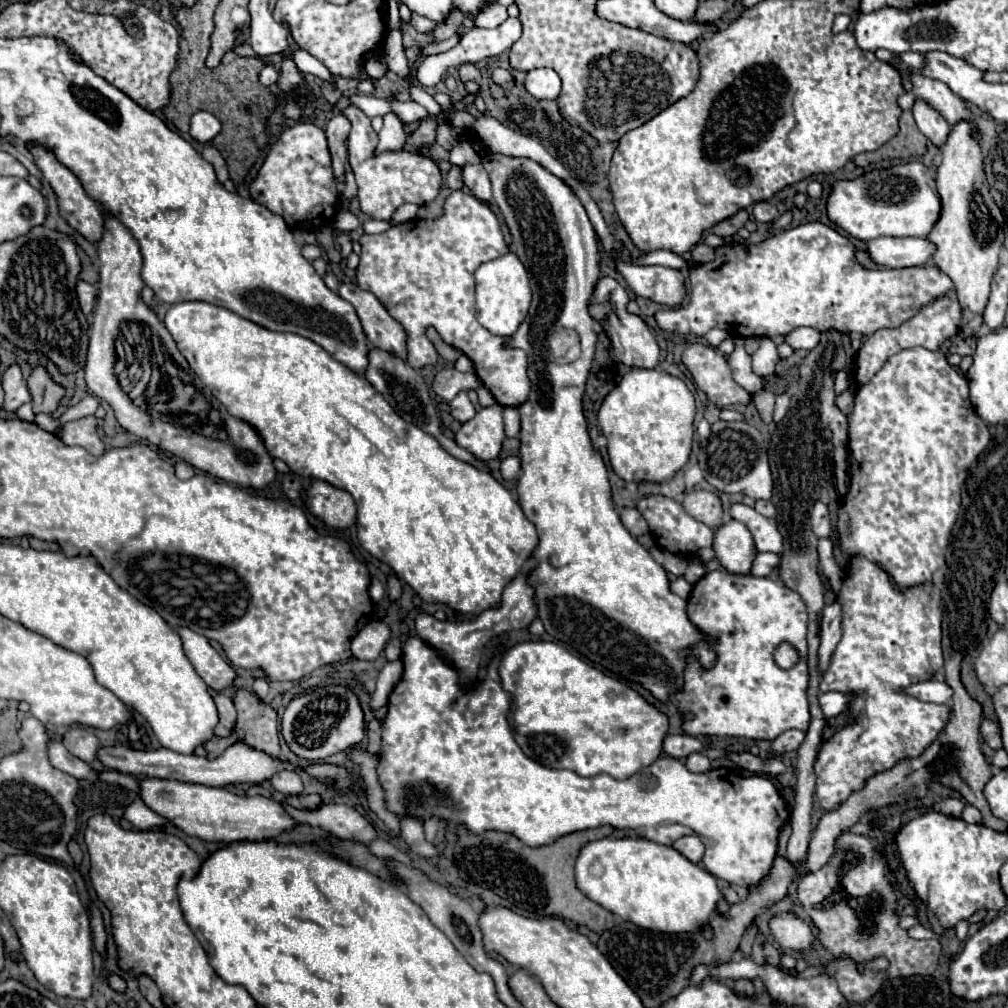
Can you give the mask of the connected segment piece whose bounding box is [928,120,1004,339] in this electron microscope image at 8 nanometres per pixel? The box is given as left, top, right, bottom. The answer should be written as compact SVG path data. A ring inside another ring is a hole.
M960 120L958 124L950 128L950 134L944 146L940 146L942 162L936 170L936 186L938 186L938 194L942 200L942 212L932 232L928 234L928 238L936 244L936 254L932 258L932 264L936 264L942 272L946 272L954 282L962 312L960 335L964 339L976 336L982 326L982 312L988 302L990 282L992 282L994 272L998 270L998 254L1000 254L1000 246L1004 244L1004 216L1000 208L996 206L996 202L992 200L990 190L986 186L984 170L982 170L984 152L982 152L980 138L976 138L976 134L978 134L978 126L974 122Z

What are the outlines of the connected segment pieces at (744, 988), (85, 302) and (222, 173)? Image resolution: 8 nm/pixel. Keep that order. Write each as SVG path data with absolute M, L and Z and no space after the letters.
M740 978L734 982L734 990L740 994L740 996L754 996L754 984L752 980L748 978Z
M86 282L76 284L76 294L78 294L78 304L84 314L90 314L94 308L94 286Z
M210 144L210 146L204 148L202 156L214 166L214 170L216 170L216 174L218 174L218 180L220 180L220 182L226 182L226 180L228 180L228 166L226 166L226 160L222 158L222 154Z

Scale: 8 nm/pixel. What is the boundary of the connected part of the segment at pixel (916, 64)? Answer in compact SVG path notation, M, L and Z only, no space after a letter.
M904 52L904 54L900 54L900 60L908 68L920 68L920 66L924 66L924 58L918 52Z

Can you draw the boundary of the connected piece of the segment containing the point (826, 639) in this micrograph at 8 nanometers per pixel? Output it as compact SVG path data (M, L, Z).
M838 600L828 604L822 612L822 624L820 624L820 670L826 670L830 656L836 648L836 644L842 638L842 606Z

